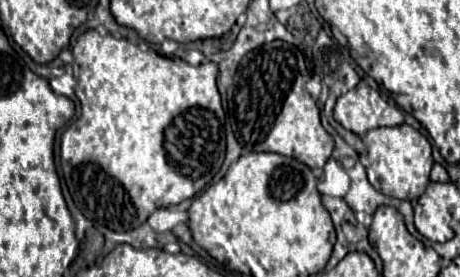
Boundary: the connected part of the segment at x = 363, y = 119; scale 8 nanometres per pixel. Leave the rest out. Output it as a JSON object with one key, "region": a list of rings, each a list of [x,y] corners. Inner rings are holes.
{"region":[[[363,80],[357,88],[337,98],[333,118],[357,136],[379,126],[403,124],[403,112],[395,104],[383,100],[381,94],[369,88]]]}

